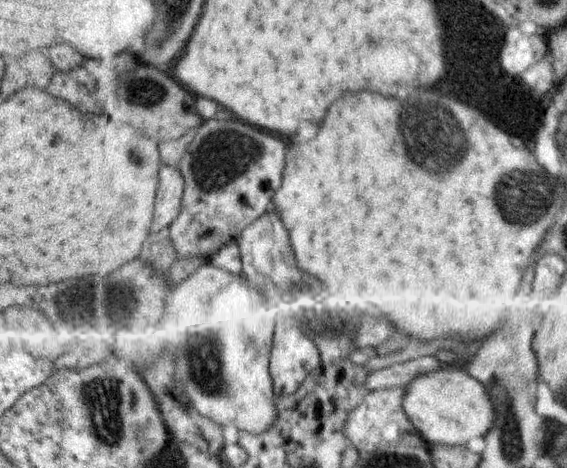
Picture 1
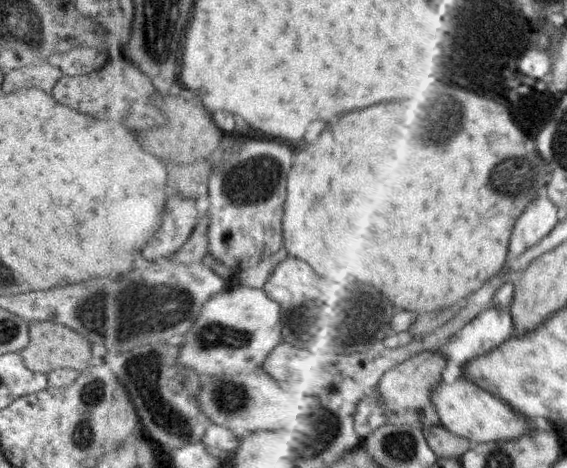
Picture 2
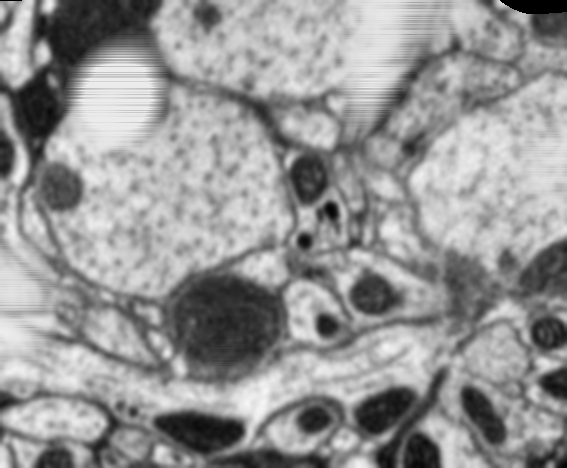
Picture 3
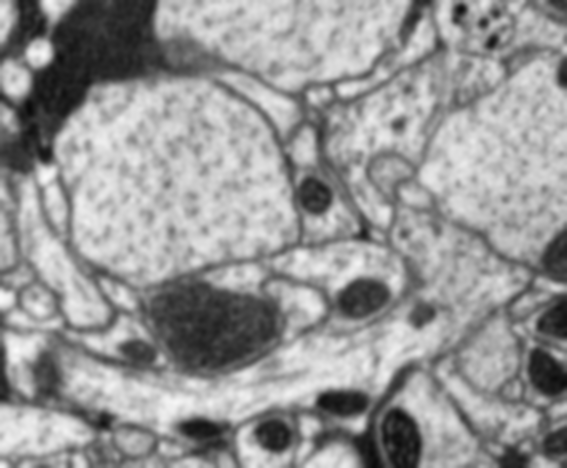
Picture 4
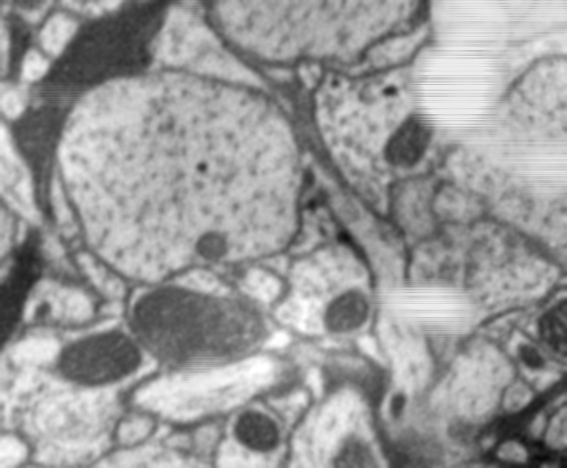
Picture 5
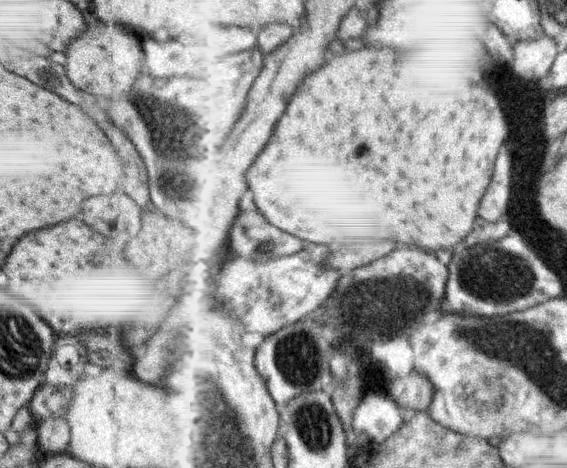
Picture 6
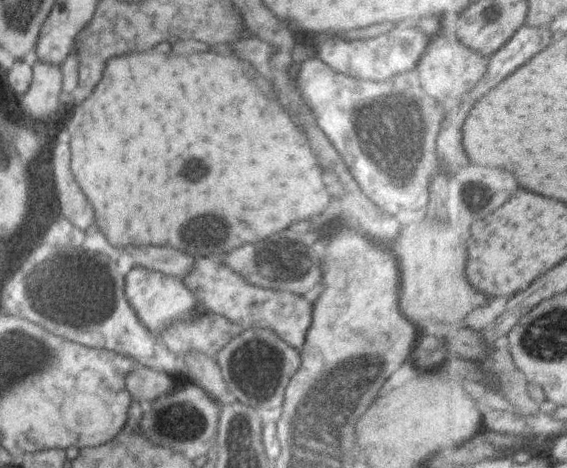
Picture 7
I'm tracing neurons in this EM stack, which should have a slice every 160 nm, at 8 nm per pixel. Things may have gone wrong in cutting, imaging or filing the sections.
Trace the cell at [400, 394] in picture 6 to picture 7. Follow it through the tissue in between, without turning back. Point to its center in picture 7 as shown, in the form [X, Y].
[142, 383]

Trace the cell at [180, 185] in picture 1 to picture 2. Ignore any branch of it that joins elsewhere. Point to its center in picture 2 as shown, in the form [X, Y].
[181, 219]

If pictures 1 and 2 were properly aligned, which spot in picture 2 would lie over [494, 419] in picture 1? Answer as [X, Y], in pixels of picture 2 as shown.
[485, 416]

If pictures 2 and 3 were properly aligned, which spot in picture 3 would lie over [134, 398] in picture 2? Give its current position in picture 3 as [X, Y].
[430, 396]

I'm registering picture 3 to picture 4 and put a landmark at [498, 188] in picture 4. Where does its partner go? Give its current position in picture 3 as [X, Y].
[506, 186]

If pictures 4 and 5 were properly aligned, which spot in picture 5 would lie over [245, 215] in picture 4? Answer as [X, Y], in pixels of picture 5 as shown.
[242, 218]

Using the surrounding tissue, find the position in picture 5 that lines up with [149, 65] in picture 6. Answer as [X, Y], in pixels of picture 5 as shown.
[420, 48]

